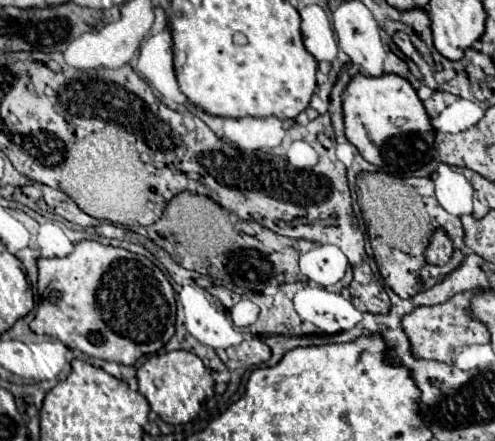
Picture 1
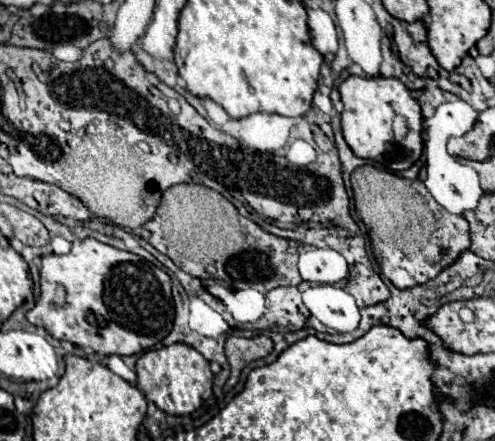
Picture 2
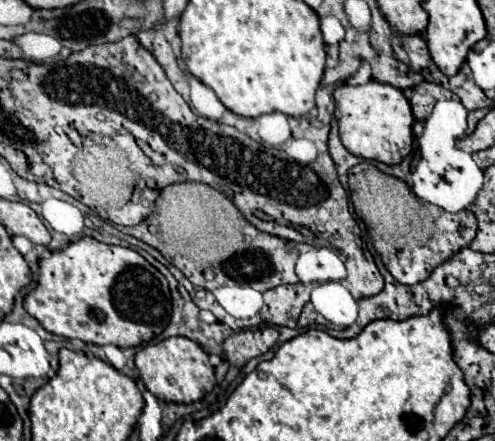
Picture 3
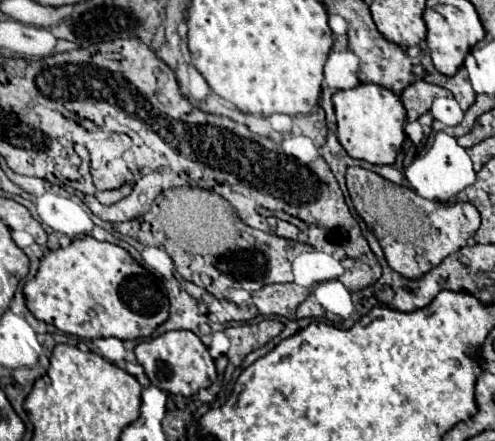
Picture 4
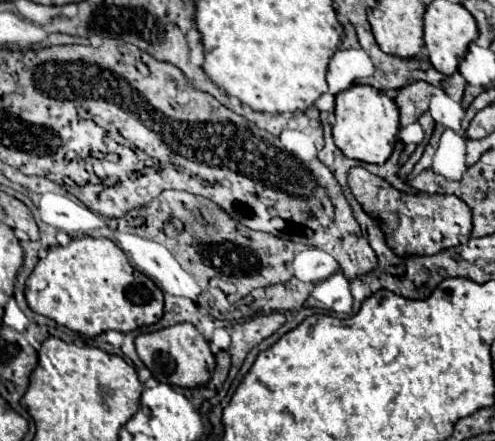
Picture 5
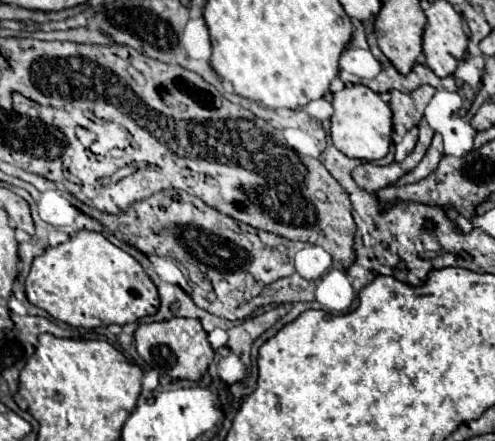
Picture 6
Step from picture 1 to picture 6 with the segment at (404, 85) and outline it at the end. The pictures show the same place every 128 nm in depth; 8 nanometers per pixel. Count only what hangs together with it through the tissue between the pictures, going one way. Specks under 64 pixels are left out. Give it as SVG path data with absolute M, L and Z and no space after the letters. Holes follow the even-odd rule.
M350 84L334 94L334 114L330 130L334 146L348 158L380 160L388 154L392 142L392 110L378 92L362 84Z

